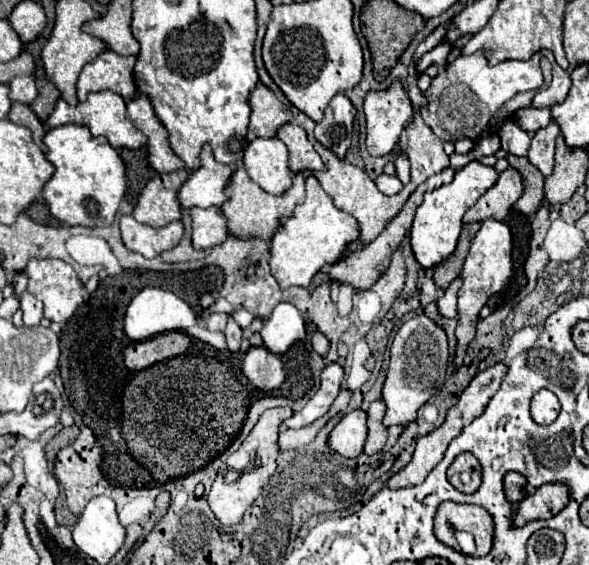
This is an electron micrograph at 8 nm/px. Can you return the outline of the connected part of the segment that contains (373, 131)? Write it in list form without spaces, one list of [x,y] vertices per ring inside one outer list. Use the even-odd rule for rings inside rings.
[[[395,79],[387,89],[377,89],[377,91],[369,91],[365,101],[363,101],[363,111],[365,111],[365,123],[367,123],[367,151],[373,157],[381,157],[387,155],[395,149],[401,133],[409,127],[411,119],[413,119],[413,107],[411,107],[411,99],[405,91],[403,81]]]

